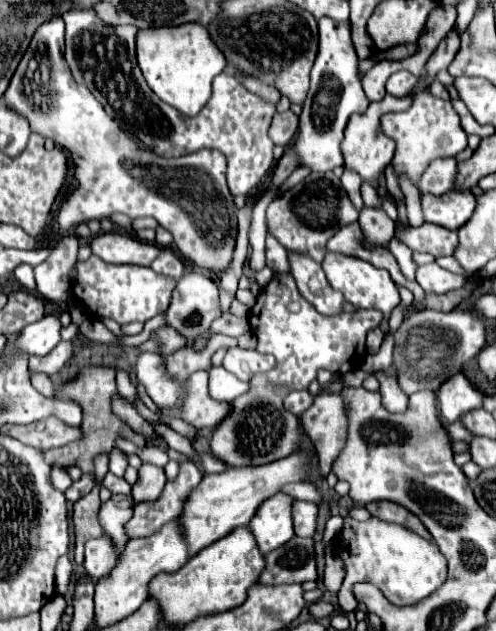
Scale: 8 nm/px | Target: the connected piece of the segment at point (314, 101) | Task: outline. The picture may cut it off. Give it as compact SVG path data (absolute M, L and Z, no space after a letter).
M329 17L319 19L319 53L311 69L311 89L299 115L299 137L295 141L301 165L313 171L333 171L343 165L341 141L347 121L353 111L365 111L369 107L369 99L361 89L357 65L359 59L351 43L351 23L333 21Z

